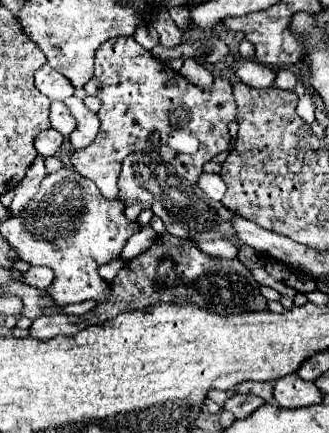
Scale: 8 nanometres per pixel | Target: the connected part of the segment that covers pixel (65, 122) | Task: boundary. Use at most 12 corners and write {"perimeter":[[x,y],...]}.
{"perimeter":[[62,101],[50,107],[52,127],[68,137],[76,119]]}

